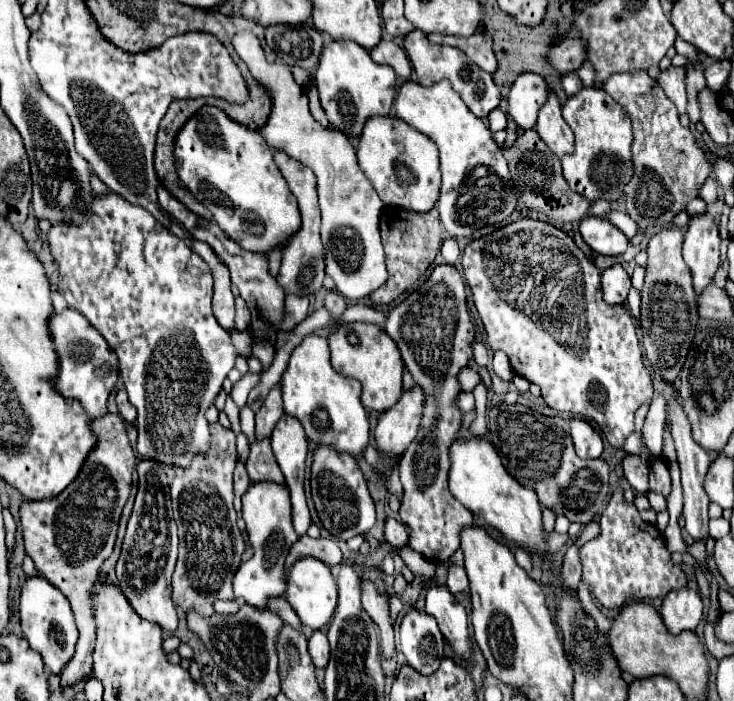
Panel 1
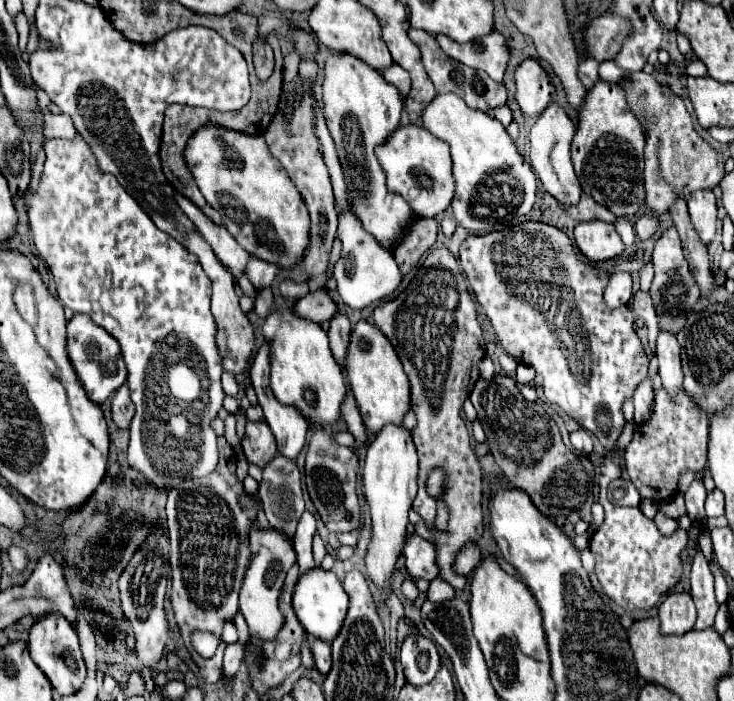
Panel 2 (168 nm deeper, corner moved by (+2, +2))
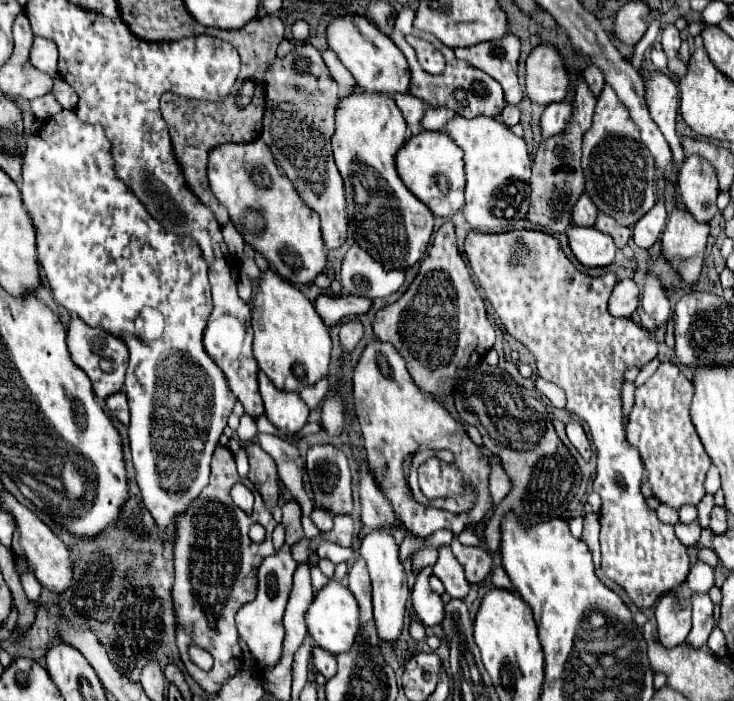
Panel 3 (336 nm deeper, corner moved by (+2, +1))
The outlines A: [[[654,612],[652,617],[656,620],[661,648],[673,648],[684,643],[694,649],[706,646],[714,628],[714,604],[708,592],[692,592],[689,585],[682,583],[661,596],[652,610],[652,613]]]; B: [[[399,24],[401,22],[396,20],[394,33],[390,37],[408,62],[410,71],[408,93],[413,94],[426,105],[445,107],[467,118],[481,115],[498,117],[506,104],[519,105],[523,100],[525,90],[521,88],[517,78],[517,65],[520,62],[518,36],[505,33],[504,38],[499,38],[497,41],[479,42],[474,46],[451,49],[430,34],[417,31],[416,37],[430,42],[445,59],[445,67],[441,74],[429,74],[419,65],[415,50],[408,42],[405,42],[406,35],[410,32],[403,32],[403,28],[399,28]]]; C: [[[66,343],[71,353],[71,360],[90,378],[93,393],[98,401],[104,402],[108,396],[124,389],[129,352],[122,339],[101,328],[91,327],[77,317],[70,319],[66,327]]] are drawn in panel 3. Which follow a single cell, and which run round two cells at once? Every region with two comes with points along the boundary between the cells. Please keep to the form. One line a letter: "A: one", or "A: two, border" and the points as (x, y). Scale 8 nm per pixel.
A: two, border (692, 592), (690, 598), (691, 627), (684, 639), (685, 642)
B: two, border (454, 49), (453, 52), (457, 58), (467, 61), (485, 72), (501, 87), (506, 103)
C: one

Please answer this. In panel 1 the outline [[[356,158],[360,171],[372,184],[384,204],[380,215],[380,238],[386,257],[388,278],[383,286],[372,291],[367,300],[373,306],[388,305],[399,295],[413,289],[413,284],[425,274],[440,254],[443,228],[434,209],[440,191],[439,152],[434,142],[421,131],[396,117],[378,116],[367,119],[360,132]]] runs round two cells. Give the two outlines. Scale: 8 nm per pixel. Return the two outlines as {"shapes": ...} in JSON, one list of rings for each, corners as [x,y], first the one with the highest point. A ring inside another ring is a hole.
{"shapes":[[[[378,116],[365,121],[357,142],[360,171],[377,191],[384,206],[415,212],[434,208],[440,191],[440,168],[439,152],[431,139],[397,116]]],[[[384,206],[380,215],[380,238],[386,257],[388,278],[383,286],[372,291],[367,300],[373,306],[388,305],[399,295],[413,289],[413,284],[425,274],[440,254],[443,228],[437,210],[409,211],[407,208]]]]}

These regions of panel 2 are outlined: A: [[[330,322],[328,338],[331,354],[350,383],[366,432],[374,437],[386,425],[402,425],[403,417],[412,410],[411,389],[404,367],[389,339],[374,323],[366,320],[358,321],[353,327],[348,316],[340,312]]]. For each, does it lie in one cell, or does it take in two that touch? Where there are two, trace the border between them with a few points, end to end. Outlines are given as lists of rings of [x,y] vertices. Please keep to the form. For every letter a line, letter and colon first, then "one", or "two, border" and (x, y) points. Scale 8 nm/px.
A: two, border (353, 327), (343, 361), (343, 370)

